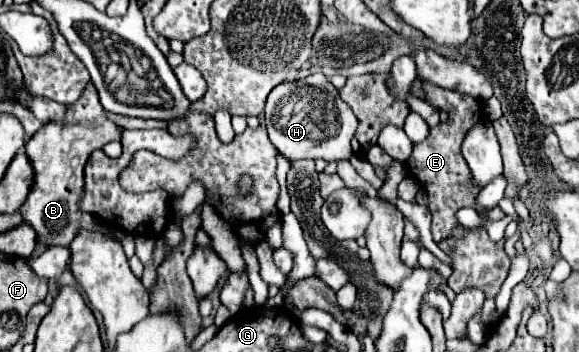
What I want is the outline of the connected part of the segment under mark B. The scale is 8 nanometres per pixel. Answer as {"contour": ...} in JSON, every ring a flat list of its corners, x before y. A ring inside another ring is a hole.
{"contour":[[90,82,88,88,84,88,80,100,76,100,76,104,68,104,68,114,60,124,44,124,26,142,26,154,34,166,36,176,34,188,20,208,20,214,24,222,36,230,40,242,48,246,68,246,80,230,94,230,114,238,106,226,100,226,94,216,88,216,78,208,78,200,82,196,84,166,90,154,96,149,102,149,104,144,120,138,122,128,106,118,106,112,98,102,98,92]]}

